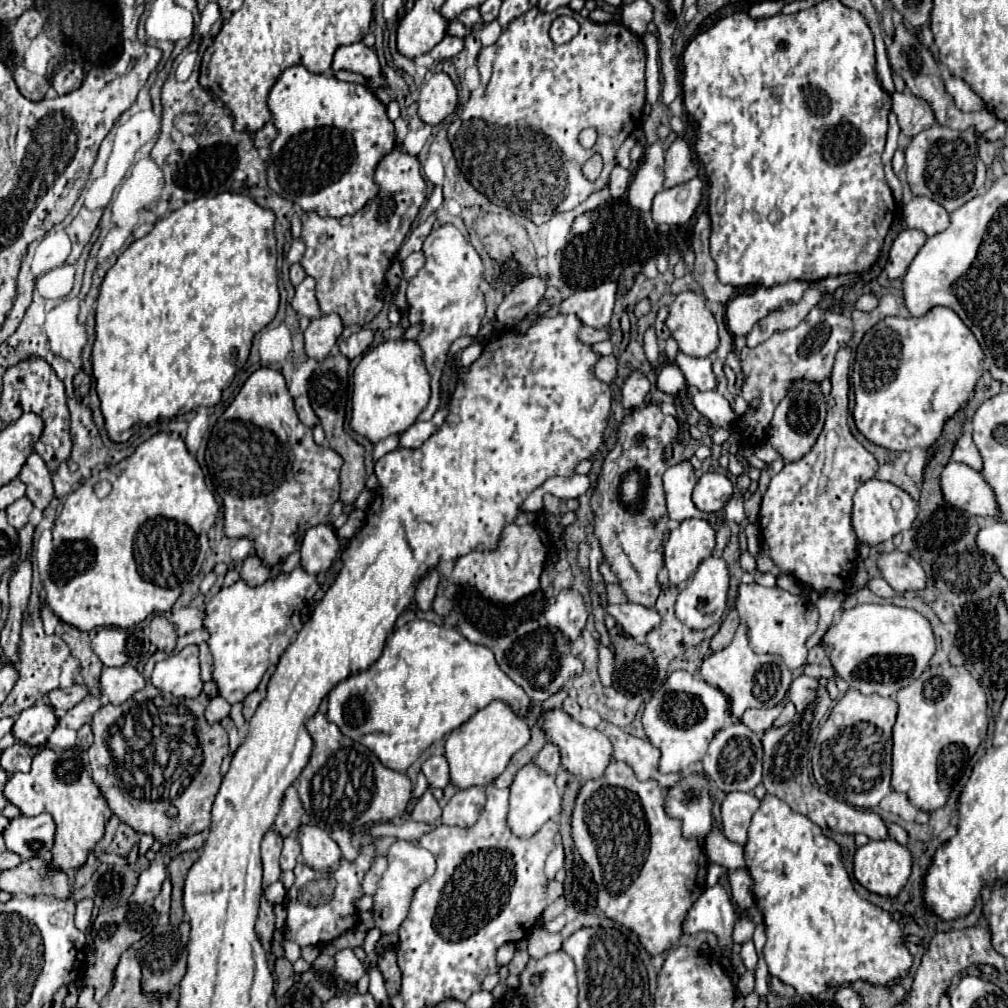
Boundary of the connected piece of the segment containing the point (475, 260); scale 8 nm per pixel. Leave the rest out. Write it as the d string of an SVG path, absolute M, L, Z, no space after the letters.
M445 223L433 229L423 243L423 253L425 265L409 281L407 305L409 323L423 327L415 341L423 349L425 367L431 375L431 399L423 415L419 415L419 419L429 421L439 409L439 379L447 359L449 345L465 335L475 337L485 317L485 295L481 291L481 279L485 269L477 249L463 237L463 233L453 223Z

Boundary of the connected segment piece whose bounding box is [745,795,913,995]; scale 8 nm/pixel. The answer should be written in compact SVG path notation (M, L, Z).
M765 795L749 827L745 861L755 879L755 901L763 911L767 933L763 955L769 973L791 985L799 995L819 995L829 985L837 987L857 979L877 987L895 987L909 975L913 955L901 943L901 927L883 909L857 895L841 861L841 847L805 815L793 813L781 799Z

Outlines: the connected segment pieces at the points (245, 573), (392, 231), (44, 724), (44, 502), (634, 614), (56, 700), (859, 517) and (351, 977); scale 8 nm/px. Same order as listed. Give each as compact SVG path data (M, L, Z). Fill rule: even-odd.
M251 555L249 559L245 559L243 569L241 569L241 579L251 583L251 587L265 583L269 579L269 575L271 575L271 567L265 565L259 555Z
M397 147L379 161L375 181L379 183L377 197L355 215L341 219L319 217L315 211L301 215L301 237L307 245L301 265L317 281L321 311L337 313L345 325L363 327L383 311L387 271L427 197L419 159Z
M35 703L35 707L21 711L21 715L15 719L13 735L31 747L41 747L47 743L55 725L57 717L53 707L49 703Z
M37 453L29 455L27 463L19 473L19 479L27 485L29 501L37 509L45 511L53 499L53 485L51 485L51 471L43 463L43 459L39 459Z
M625 603L625 605L609 605L607 613L617 619L617 625L625 629L631 637L643 641L647 633L661 627L663 617L655 607L645 607L639 603Z
M75 685L75 687L67 687L67 689L55 689L47 695L47 699L57 711L69 711L87 695L89 695L89 689L85 685Z
M869 479L867 483L863 483L855 497L853 497L853 531L859 543L875 547L881 545L883 541L893 539L897 533L911 529L913 521L917 517L917 503L899 487L887 483L887 481L879 481L879 479Z
M343 949L335 955L335 971L345 981L359 981L365 975L365 969L363 969L361 961L355 957L353 949Z

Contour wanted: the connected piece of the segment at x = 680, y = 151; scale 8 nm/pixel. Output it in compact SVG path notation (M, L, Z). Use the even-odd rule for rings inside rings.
M677 137L665 155L665 187L687 183L687 179L693 177L697 177L697 167L691 145L683 137Z

